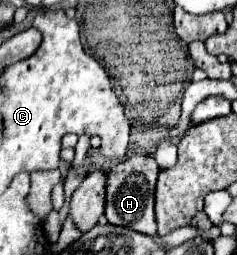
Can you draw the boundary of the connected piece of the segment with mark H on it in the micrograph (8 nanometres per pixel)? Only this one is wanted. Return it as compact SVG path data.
M132 155L122 163L116 163L108 171L106 187L106 219L112 225L122 225L144 235L156 235L154 219L154 187L160 169L152 155Z

